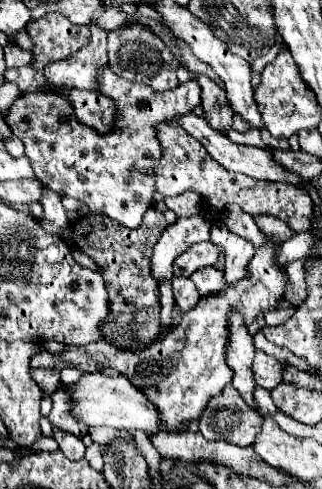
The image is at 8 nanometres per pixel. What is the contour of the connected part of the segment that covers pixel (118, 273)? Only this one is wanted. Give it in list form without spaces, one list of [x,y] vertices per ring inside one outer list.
[[[150,207],[142,219],[142,225],[138,229],[126,229],[124,225],[118,225],[118,221],[102,217],[102,215],[84,215],[74,225],[70,225],[70,235],[74,245],[86,253],[100,269],[106,289],[108,289],[108,301],[110,301],[110,321],[102,325],[102,333],[106,337],[114,337],[114,341],[154,341],[154,333],[160,333],[160,289],[154,277],[150,275],[150,257],[156,241],[166,229],[164,213],[156,207]]]

